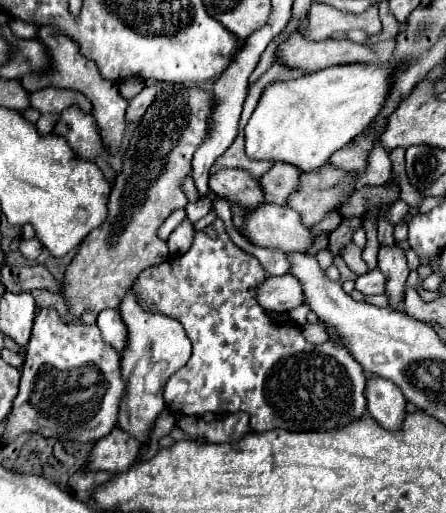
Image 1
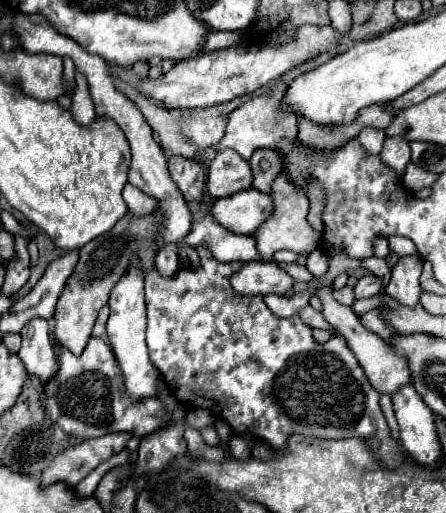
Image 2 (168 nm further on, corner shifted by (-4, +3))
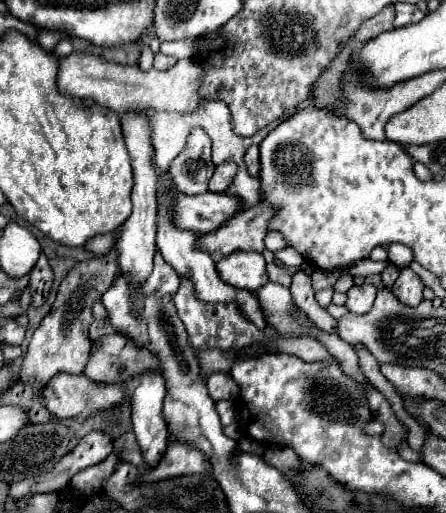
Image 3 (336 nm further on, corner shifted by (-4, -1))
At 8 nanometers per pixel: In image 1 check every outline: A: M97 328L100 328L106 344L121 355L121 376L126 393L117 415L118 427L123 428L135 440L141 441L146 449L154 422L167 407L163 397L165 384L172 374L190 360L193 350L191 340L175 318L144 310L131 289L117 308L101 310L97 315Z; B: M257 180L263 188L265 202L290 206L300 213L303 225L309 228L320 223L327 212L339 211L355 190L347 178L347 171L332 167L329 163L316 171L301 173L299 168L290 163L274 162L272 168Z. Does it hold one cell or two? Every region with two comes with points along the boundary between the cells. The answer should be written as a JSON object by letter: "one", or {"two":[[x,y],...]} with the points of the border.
{"A":{"two":[[118,307],[120,319],[127,328],[127,345],[121,355]]},"B":{"two":[[301,173],[298,178],[298,185],[287,197],[287,204]]}}

